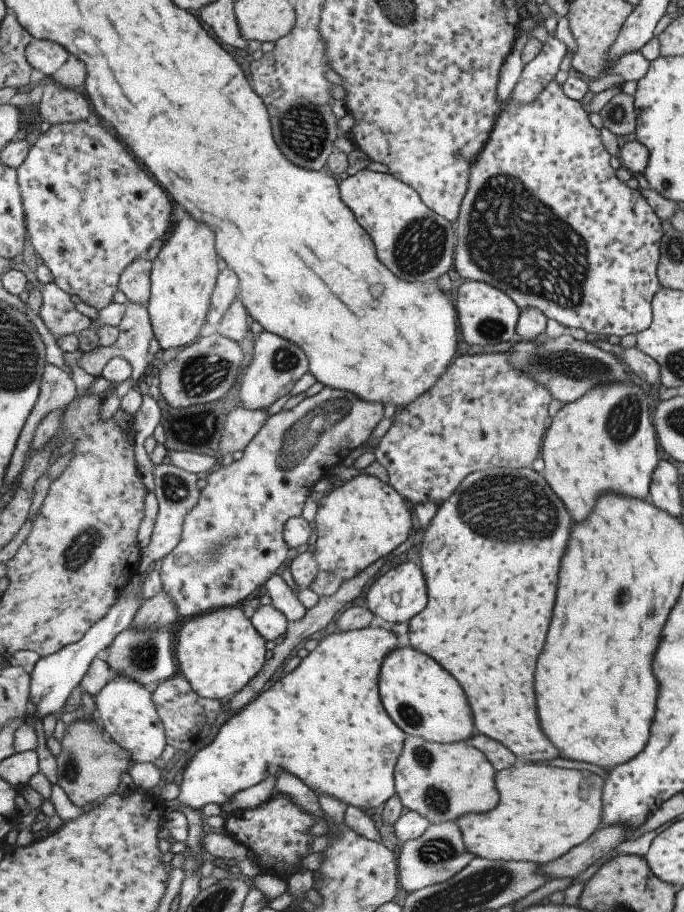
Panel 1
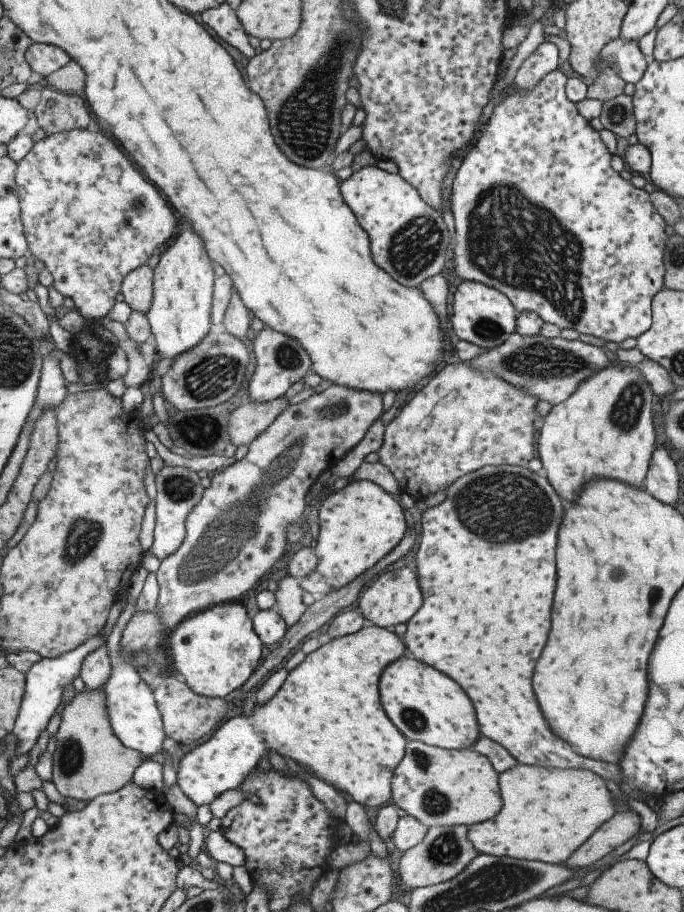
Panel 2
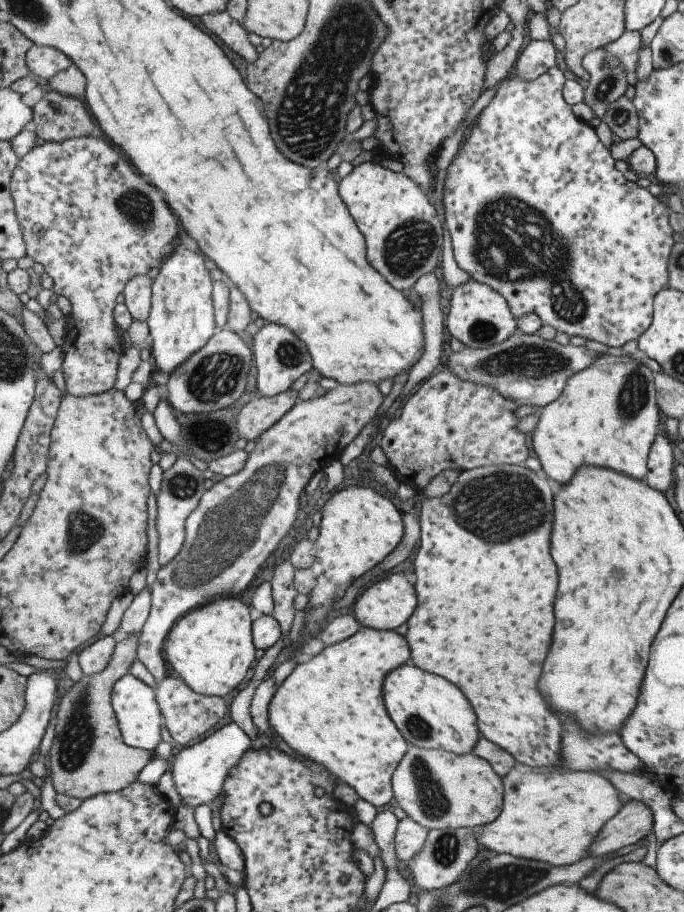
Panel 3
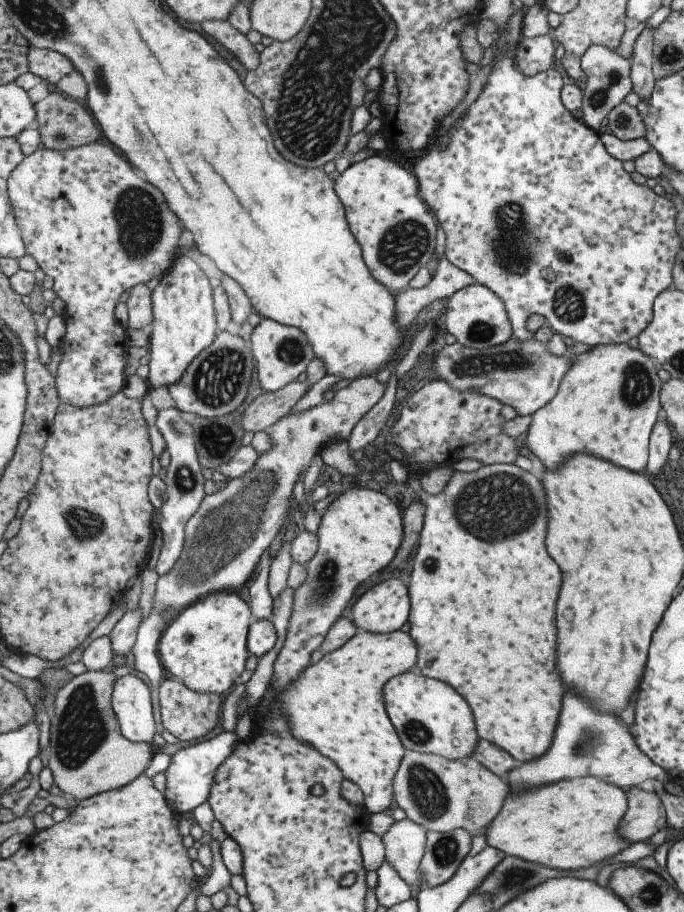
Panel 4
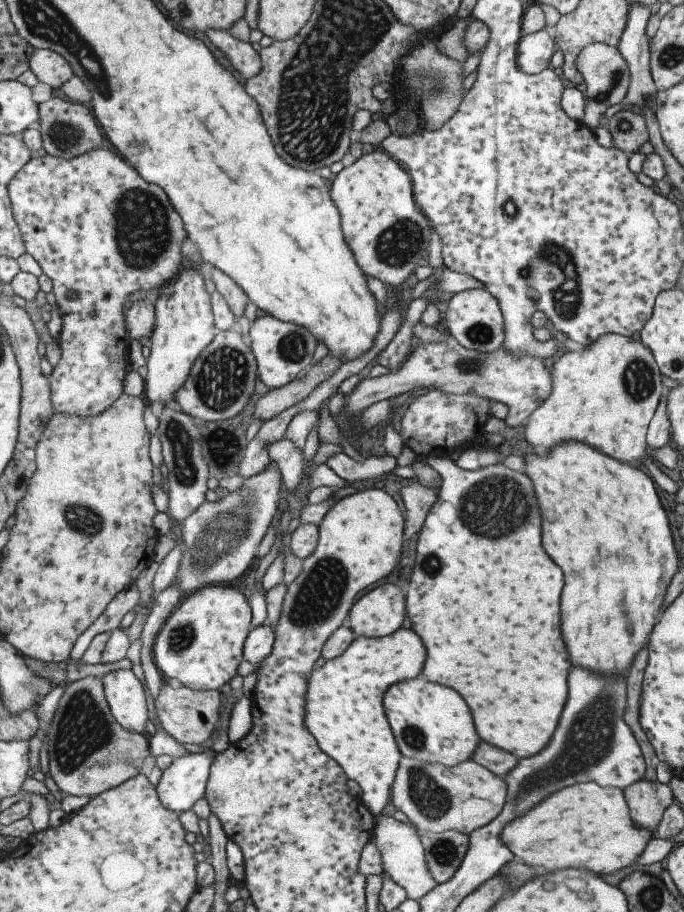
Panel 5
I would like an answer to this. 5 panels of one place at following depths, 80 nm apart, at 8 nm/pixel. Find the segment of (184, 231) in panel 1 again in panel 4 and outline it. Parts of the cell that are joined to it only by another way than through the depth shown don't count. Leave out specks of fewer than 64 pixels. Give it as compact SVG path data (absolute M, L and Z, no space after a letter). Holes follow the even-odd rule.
M181 254L175 258L170 268L161 276L159 283L153 289L150 295L152 321L148 329L149 342L147 346L148 375L145 380L149 391L161 388L161 386L168 388L175 384L191 360L213 342L218 330L214 319L212 288L207 279L191 258L185 258L185 255Z

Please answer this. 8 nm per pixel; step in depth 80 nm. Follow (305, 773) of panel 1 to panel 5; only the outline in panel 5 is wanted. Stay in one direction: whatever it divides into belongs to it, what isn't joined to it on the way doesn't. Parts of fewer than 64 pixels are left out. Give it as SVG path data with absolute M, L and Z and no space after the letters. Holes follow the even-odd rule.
M399 627L384 637L356 637L337 657L326 660L321 668L311 672L304 696L304 727L316 740L322 753L332 758L345 773L347 779L355 780L361 789L359 800L375 816L387 800L401 753L395 744L382 705L384 692L395 683L419 676L426 657L426 648L411 629ZM187 754L181 758L172 759L171 764L161 771L159 781L154 785L154 789L163 808L174 813L189 810L194 802L204 796L204 790L208 779L208 768L214 756L207 754Z

